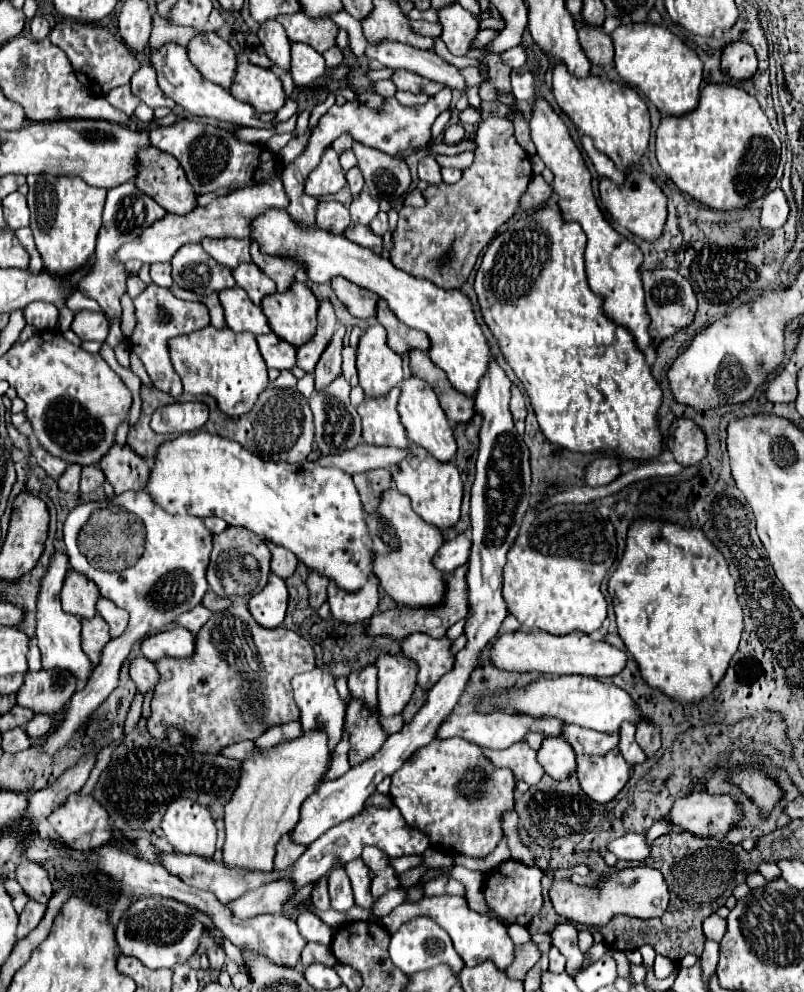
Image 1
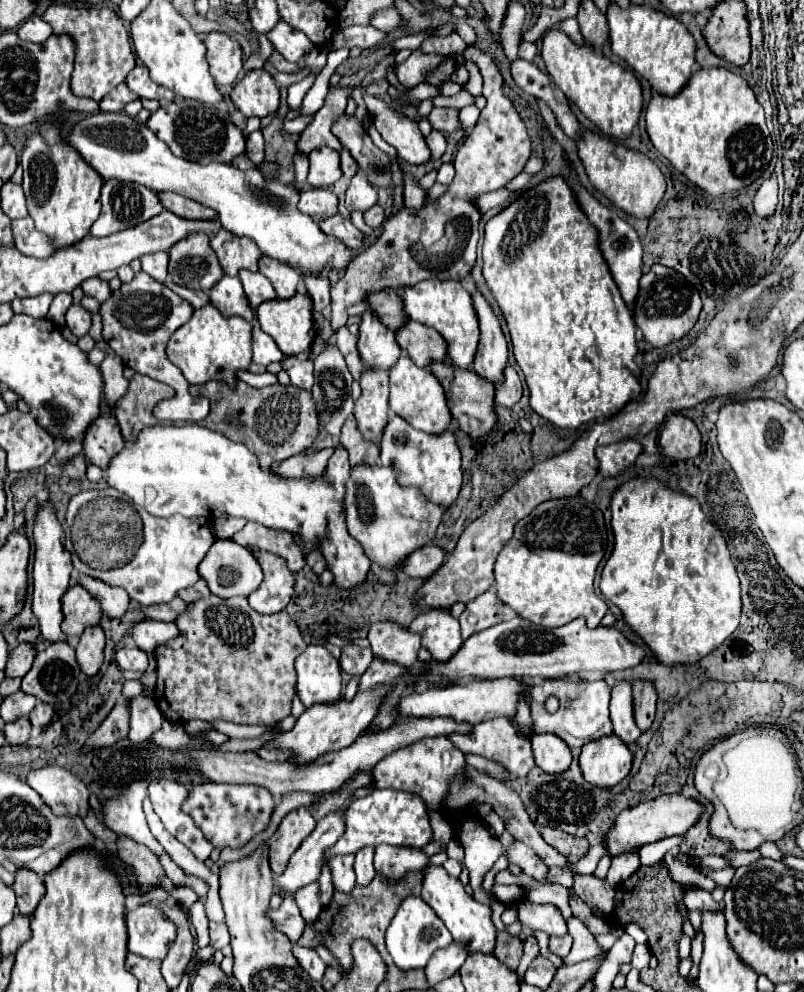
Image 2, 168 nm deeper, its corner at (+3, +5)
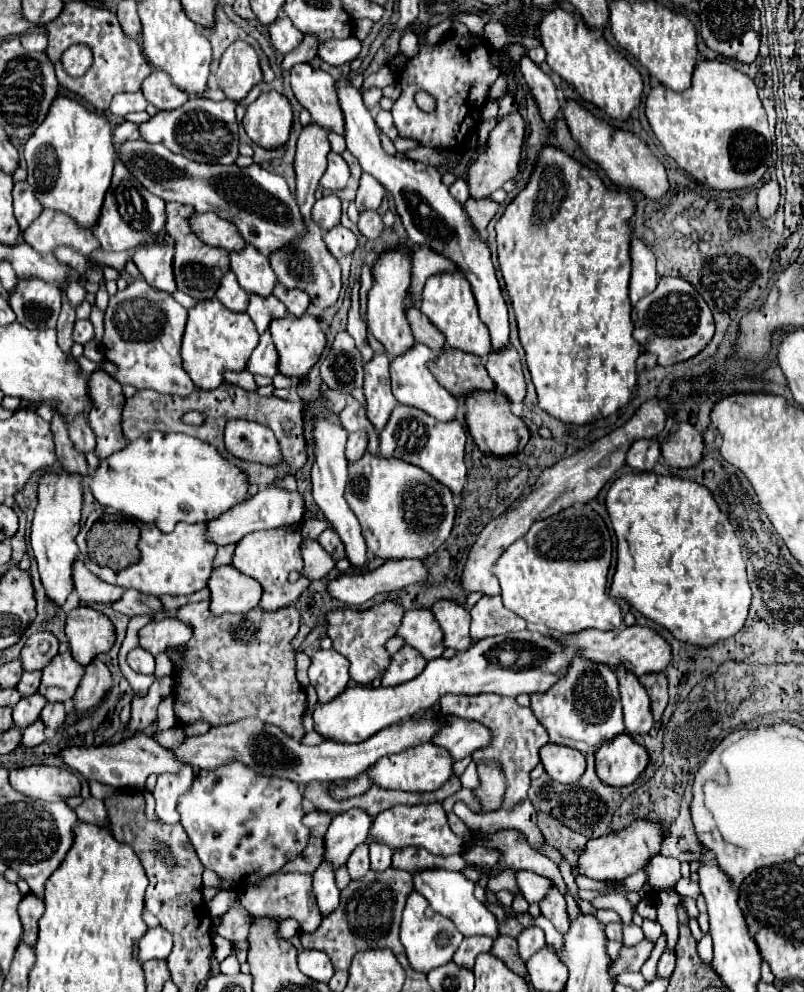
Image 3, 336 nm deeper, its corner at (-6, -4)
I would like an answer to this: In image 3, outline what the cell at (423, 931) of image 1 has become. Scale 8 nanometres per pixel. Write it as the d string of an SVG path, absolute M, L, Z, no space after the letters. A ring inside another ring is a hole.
M410 892L408 900L406 900L406 908L404 908L404 918L402 918L402 928L400 928L400 940L406 948L410 966L418 972L428 972L436 966L442 966L444 962L452 960L456 948L462 942L462 934L458 932L458 928L444 916L440 914L428 914L428 902L422 894L418 892Z

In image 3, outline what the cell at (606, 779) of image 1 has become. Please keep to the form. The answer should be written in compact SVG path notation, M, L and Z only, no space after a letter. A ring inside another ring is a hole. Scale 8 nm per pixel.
M620 734L596 750L596 774L608 786L628 786L646 768L648 752L630 734Z

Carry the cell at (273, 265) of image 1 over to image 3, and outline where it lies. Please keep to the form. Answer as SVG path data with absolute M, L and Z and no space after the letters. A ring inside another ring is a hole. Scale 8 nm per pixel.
M276 284L276 288L274 288L272 294L288 308L288 312L292 316L302 316L306 312L308 304L310 304L308 294L304 294L302 290L288 290L288 288L280 286L280 284Z

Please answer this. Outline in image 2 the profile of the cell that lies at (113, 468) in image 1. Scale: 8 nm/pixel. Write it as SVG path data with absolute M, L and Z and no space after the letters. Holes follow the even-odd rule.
M109 411L99 421L95 421L91 429L87 429L87 437L83 441L85 457L101 469L107 469L111 459L123 447L125 447L125 441L119 433L119 425Z

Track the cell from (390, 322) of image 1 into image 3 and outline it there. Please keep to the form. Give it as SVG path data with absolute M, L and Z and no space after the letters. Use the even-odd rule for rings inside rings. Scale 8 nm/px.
M444 350L438 354L436 362L430 364L436 380L448 388L454 396L466 396L474 390L496 390L492 378L484 370L482 358L474 354L464 354L460 350Z

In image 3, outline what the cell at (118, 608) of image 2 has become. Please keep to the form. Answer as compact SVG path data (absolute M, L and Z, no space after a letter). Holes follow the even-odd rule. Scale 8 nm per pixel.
M76 558L74 562L74 572L72 572L72 580L74 580L74 590L78 592L80 600L92 600L92 602L116 602L122 598L124 588L122 586L114 586L108 584L104 580L100 580L96 574L92 574L86 566L82 558Z

